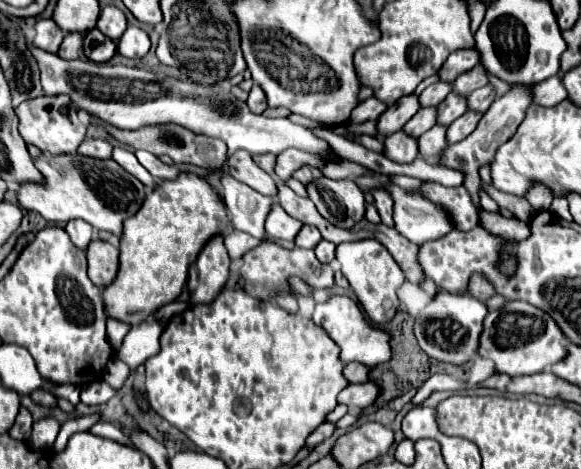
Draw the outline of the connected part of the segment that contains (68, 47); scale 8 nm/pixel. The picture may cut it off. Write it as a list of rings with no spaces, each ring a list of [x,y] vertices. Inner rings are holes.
[[[73,32],[73,34],[67,34],[67,36],[63,38],[63,44],[61,44],[61,48],[59,48],[57,54],[59,54],[63,60],[75,60],[75,58],[79,58],[79,54],[81,54],[81,46],[83,46],[83,34]]]

